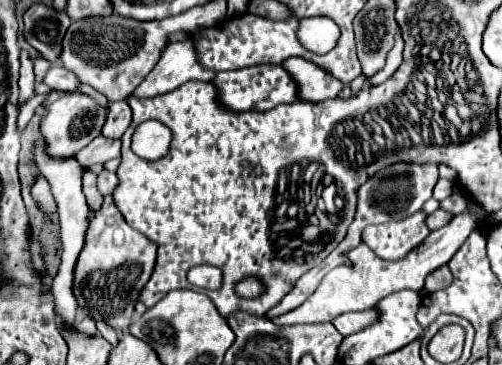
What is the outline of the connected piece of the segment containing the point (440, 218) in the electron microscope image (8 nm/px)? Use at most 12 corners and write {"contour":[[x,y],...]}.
{"contour":[[437,210],[427,216],[431,230],[443,228],[453,220],[447,210]]}

